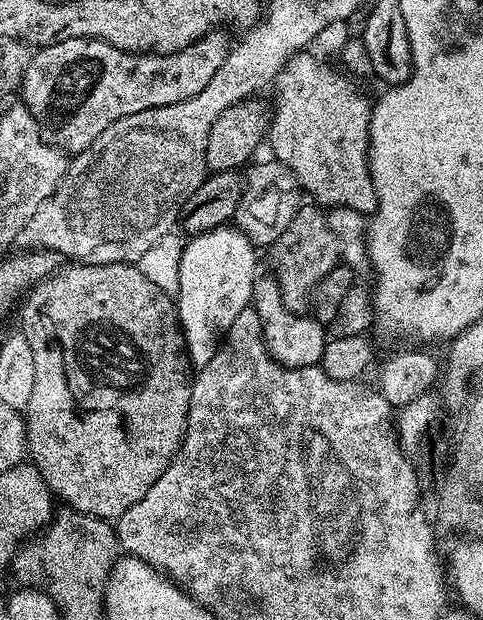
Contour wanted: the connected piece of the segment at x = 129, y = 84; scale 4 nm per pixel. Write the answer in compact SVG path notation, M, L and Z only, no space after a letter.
M209 33L186 49L169 55L123 51L100 39L58 41L49 47L39 48L33 54L22 84L23 106L34 117L41 137L49 146L75 157L87 149L105 129L114 125L114 121L130 117L130 113L142 113L142 109L174 105L202 93L202 89L210 85L210 77L222 69L222 61L226 61L228 56L230 42L224 35L227 34Z

